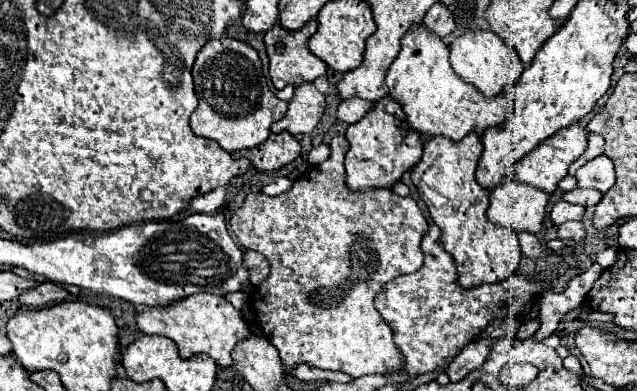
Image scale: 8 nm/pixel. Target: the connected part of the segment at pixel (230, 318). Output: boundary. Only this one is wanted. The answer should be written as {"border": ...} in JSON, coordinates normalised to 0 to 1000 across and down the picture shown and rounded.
{"border":[[[322,747],[290,757],[272,772],[268,783],[224,788],[221,798],[215,798],[212,824],[224,854],[253,854],[268,864],[278,880],[284,916],[328,905],[344,936],[363,936],[366,885],[375,875],[375,864],[385,864],[391,854],[381,803],[372,788],[366,788],[363,772],[356,772],[350,757]]]}

